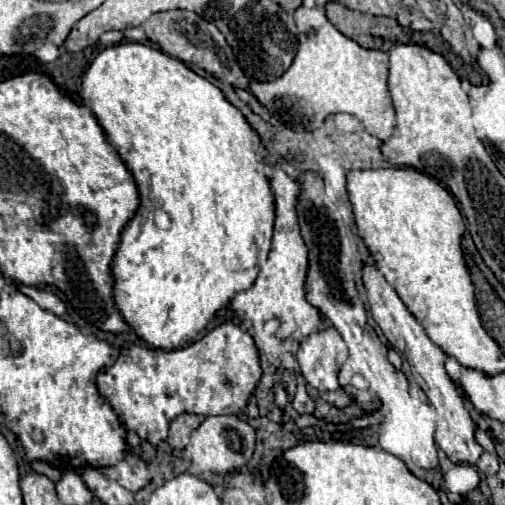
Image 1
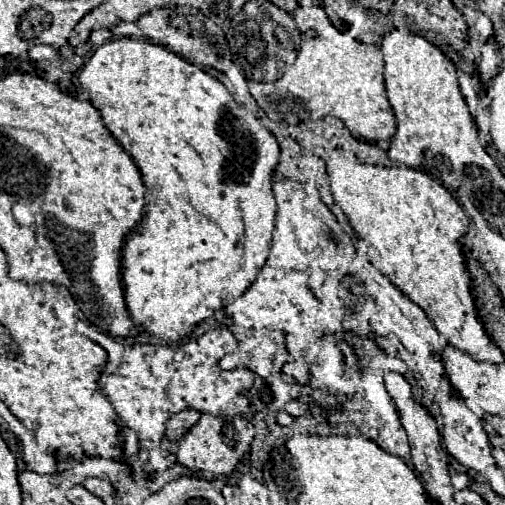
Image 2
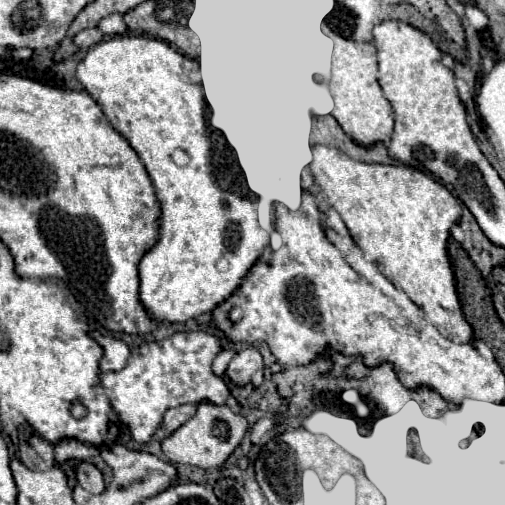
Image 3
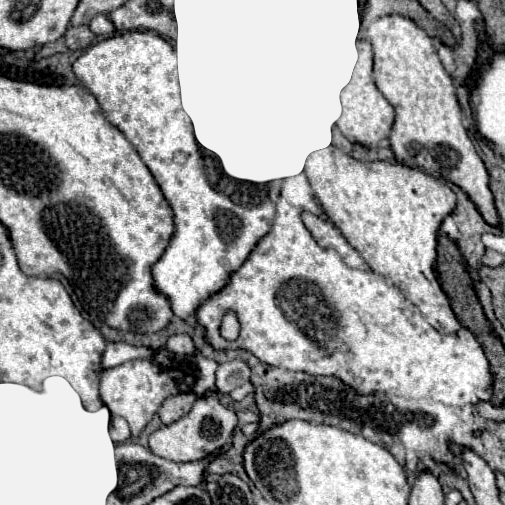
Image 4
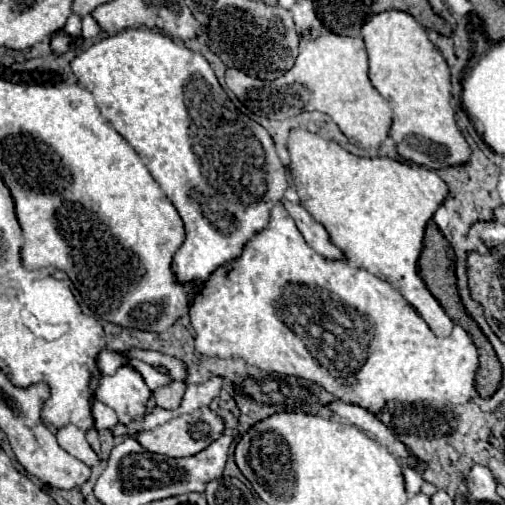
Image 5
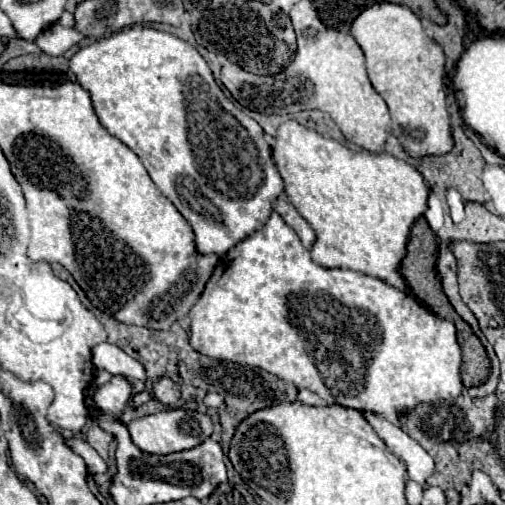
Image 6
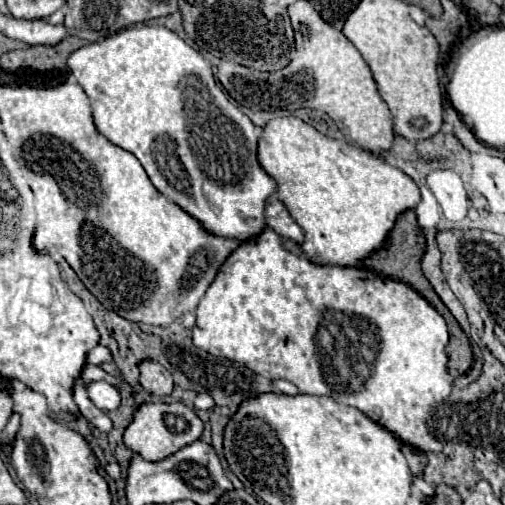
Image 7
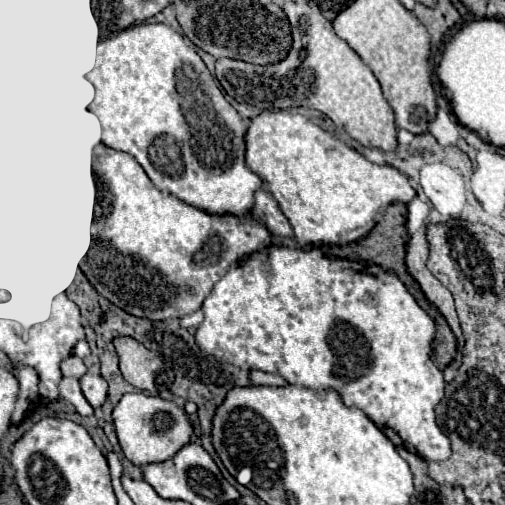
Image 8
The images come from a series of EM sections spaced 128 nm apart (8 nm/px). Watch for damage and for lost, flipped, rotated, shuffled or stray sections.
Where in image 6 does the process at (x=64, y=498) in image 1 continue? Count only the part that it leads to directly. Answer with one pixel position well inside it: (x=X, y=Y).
(x=142, y=479)

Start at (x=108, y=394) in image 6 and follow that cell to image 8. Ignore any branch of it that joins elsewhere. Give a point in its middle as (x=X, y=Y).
(x=94, y=387)

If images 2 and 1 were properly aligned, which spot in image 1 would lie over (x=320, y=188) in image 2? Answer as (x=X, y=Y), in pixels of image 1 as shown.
(x=320, y=188)

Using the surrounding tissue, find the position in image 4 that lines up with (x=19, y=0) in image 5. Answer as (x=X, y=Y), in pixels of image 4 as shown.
(x=19, y=0)

